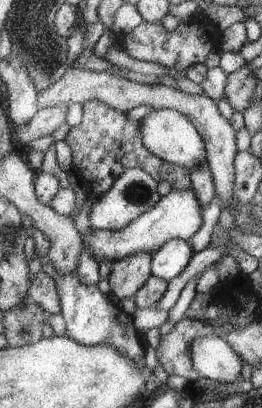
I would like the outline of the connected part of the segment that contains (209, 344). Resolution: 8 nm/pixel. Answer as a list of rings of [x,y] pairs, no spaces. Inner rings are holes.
[[[206,335],[193,340],[191,362],[200,377],[219,383],[241,380],[243,362],[223,337]]]

